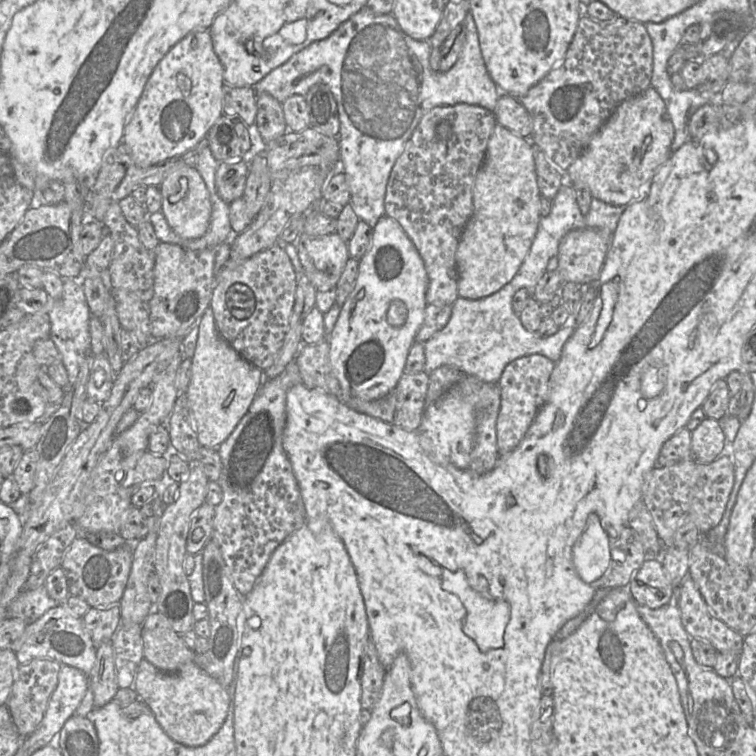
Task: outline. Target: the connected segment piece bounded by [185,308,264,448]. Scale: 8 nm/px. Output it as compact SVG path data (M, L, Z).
M211 308L203 313L198 327L190 380L185 395L200 445L218 448L248 411L264 380L264 371L245 360L219 334Z

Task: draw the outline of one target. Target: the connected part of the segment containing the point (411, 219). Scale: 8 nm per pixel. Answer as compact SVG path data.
M467 103L437 106L421 118L391 170L384 200L385 215L403 228L424 262L428 276L428 304L452 306L459 298L456 251L462 232L473 214L475 178L484 162L496 124L493 112L481 106Z

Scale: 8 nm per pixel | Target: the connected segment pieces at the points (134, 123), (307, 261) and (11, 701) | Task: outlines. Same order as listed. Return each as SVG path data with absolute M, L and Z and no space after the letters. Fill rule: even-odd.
M210 27L194 28L161 58L148 78L123 129L122 146L142 168L186 154L223 115L222 65L215 53Z
M334 232L318 237L302 234L293 244L297 249L304 272L316 290L335 290L350 259L347 242Z
M34 659L20 665L6 702L20 736L26 737L33 733L42 721L49 699L57 687L61 666L58 662L47 659Z

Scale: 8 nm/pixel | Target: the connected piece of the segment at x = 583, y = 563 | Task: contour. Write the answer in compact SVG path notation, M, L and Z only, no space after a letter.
M596 514L588 516L586 527L572 548L572 557L577 574L586 583L599 579L608 568L612 558L609 535Z

